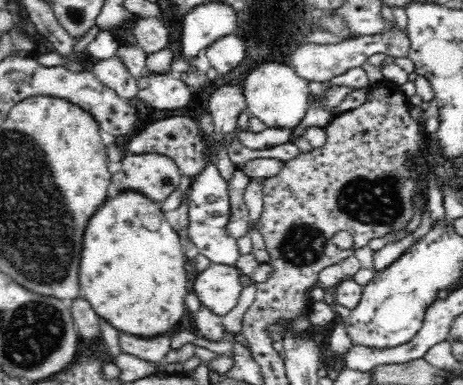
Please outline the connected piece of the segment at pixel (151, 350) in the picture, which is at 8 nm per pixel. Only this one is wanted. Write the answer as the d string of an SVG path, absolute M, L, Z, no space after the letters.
M120 332L119 338L122 351L151 363L163 363L166 354L170 351L169 334L143 337Z

